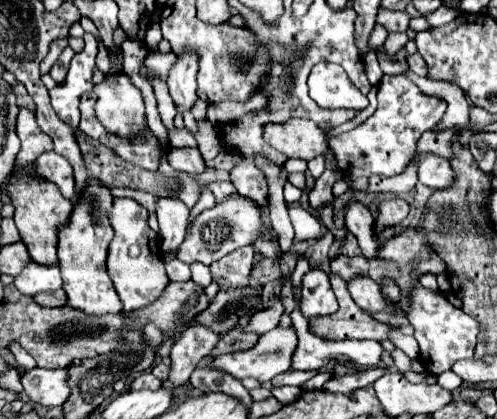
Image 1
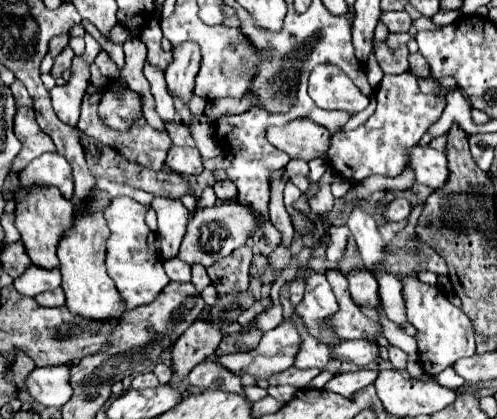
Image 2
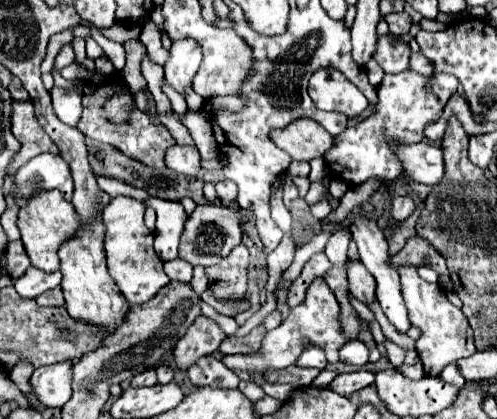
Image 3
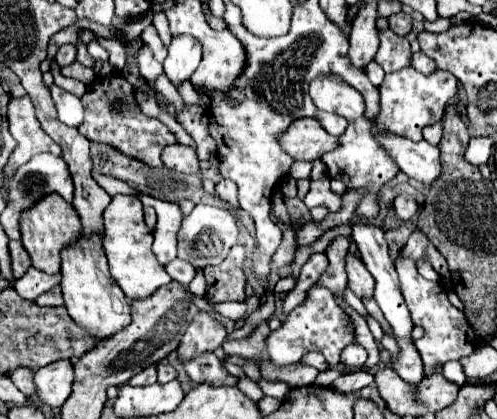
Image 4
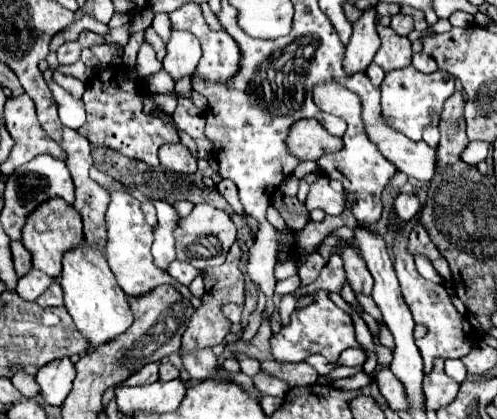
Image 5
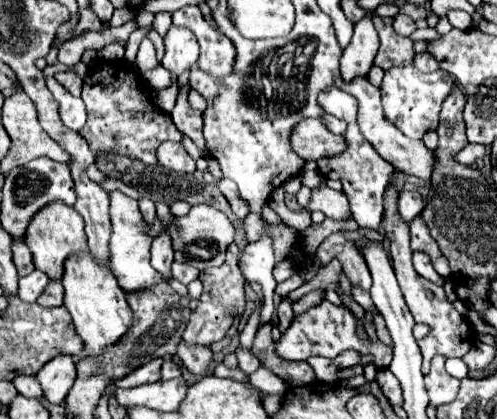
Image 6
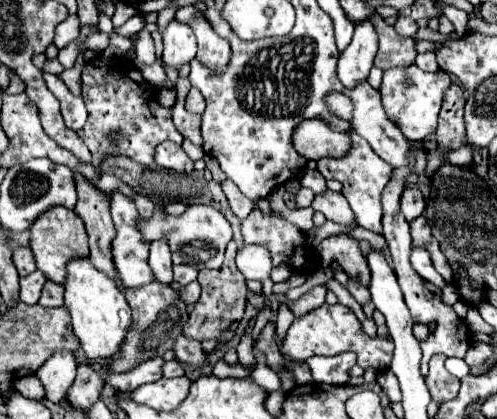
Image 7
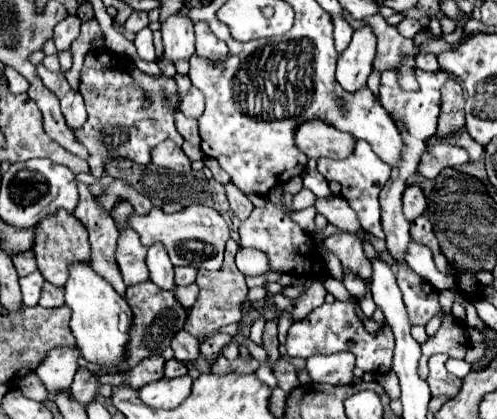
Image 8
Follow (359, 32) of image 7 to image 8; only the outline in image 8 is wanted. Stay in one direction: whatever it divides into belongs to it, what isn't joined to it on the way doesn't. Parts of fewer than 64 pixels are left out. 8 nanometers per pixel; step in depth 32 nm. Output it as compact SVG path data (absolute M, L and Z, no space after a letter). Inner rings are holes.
M368 26L354 32L350 46L338 58L336 82L346 92L356 92L366 86L366 78L372 72L372 60L376 54L376 36Z

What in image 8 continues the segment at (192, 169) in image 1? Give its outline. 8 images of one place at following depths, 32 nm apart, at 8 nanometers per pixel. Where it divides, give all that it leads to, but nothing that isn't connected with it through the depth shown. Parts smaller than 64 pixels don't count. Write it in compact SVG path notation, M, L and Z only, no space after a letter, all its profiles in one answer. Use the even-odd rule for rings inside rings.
M164 140L152 150L152 164L160 168L170 168L176 172L190 172L190 160L172 140Z

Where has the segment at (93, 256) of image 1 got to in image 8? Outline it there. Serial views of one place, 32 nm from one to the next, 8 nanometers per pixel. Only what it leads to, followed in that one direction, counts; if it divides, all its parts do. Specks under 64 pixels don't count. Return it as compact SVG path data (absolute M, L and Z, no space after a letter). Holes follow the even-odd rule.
M72 264L66 282L66 306L72 308L70 330L76 338L80 356L106 372L120 372L118 366L126 360L126 346L130 342L132 310L124 296L120 296L100 274L88 264Z

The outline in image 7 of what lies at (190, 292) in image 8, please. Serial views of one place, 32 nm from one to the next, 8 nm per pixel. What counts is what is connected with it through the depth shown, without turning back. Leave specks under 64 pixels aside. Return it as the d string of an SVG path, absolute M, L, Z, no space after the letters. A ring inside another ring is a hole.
M192 282L192 284L184 286L178 294L180 294L180 300L184 300L186 304L194 304L200 298L200 284Z

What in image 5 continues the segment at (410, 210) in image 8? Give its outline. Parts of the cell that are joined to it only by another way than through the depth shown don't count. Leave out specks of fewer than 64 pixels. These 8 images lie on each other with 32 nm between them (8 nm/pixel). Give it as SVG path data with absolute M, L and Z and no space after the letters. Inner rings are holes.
M398 194L394 206L396 206L398 218L402 222L410 222L420 212L420 208L422 208L422 204L420 204L416 194Z

